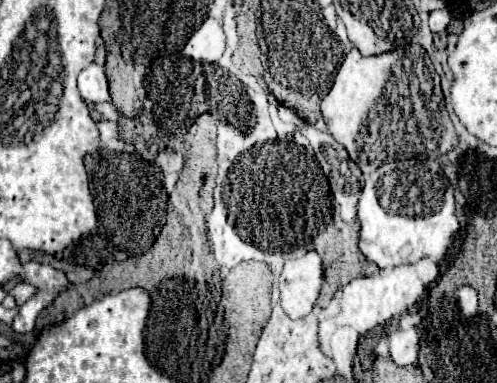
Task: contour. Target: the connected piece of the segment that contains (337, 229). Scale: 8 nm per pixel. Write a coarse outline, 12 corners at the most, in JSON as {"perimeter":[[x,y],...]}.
{"perimeter":[[332,219],[312,241],[324,283],[316,306],[379,272],[358,249],[360,223]]}

